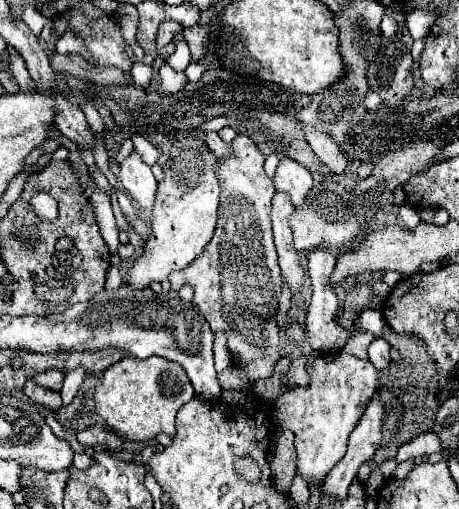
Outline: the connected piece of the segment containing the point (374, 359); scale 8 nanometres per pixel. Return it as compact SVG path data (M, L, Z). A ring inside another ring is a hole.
M375 338L371 344L369 344L369 360L375 368L387 368L391 358L389 358L389 342L383 340L383 338Z

